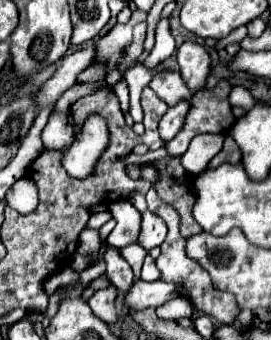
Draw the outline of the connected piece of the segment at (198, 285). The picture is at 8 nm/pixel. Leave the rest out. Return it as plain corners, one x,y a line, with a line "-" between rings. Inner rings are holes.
154,188
148,190
146,202
148,202
148,208
150,208
154,214
158,214
158,216
168,224
168,236
166,236
164,244
160,246
161,254
158,256
158,260
156,260
158,270
162,272
162,280
164,280
164,282
170,282
170,284
174,284
174,286
178,284
178,292
180,292
184,298
188,298
200,312
204,312
204,314
208,314
208,316
214,316
214,320
218,320
220,324
234,324
236,318
238,318
238,314
240,314
240,308
236,306
236,298
234,298
232,294
228,294
228,292
218,292
218,290
214,290
214,286
212,286
212,282
210,282
210,274
208,274
198,262
188,260
186,250
184,250
184,248
186,248
186,238
182,238
180,232
178,232
178,222
180,222
178,212
176,212
170,204
166,204
164,200
160,200
160,196
156,194

